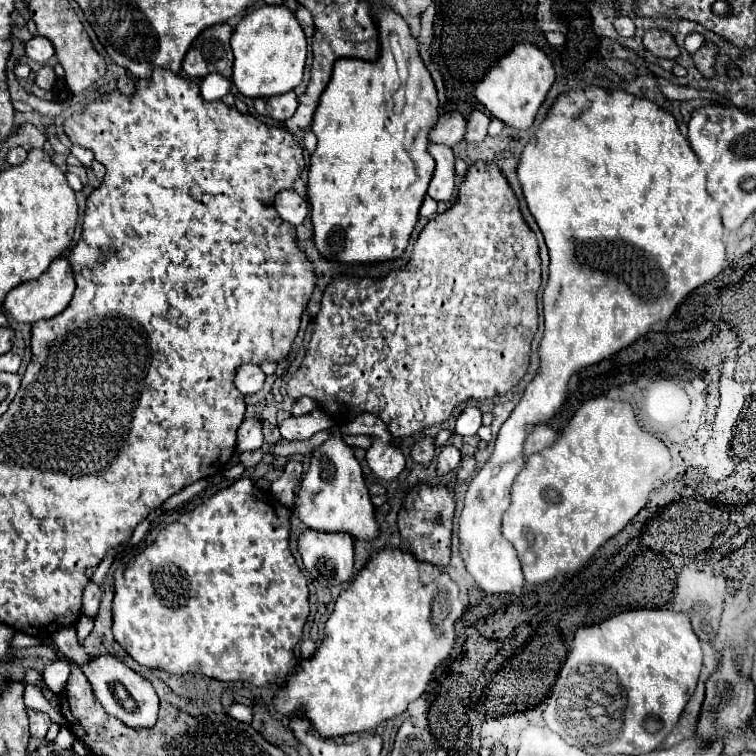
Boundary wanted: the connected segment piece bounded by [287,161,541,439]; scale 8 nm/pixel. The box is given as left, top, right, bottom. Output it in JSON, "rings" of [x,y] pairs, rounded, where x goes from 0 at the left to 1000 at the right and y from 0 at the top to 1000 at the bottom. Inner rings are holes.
{"rings":[[[631,213],[620,221],[620,229],[612,237],[612,245],[607,250],[607,263],[604,269],[591,276],[589,282],[573,287],[557,306],[557,311],[549,319],[549,329],[544,343],[530,353],[520,356],[515,364],[501,366],[501,369],[478,369],[467,364],[446,364],[430,382],[427,398],[425,398],[425,414],[417,419],[417,433],[414,443],[403,467],[403,475],[393,493],[382,501],[380,507],[380,522],[393,530],[398,525],[411,525],[417,528],[425,541],[446,560],[456,562],[475,552],[478,546],[493,546],[504,552],[504,557],[512,562],[512,570],[517,573],[520,581],[536,581],[546,578],[549,573],[557,573],[565,565],[573,562],[586,562],[599,541],[610,536],[612,530],[620,528],[649,528],[657,522],[668,522],[679,509],[689,504],[689,499],[697,491],[700,483],[700,467],[702,467],[702,451],[710,440],[710,385],[716,377],[716,343],[713,343],[713,329],[710,329],[710,316],[708,308],[697,300],[684,263],[679,258],[679,250],[673,247],[671,237],[665,229],[657,224],[652,216]],[[448,417],[451,427],[440,430],[440,419]]]}

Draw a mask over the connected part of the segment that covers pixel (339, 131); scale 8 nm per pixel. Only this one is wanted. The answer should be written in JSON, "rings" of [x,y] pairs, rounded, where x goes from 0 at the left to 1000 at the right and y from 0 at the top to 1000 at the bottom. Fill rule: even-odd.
{"rings":[[[493,7],[491,22],[501,44],[501,75],[496,81],[446,78],[411,163],[419,181],[406,245],[414,316],[430,343],[454,348],[530,340],[575,224],[565,194],[567,176],[581,157],[581,131],[573,102],[554,73],[554,54],[515,7]],[[525,83],[538,83],[541,91],[530,149],[520,134],[530,112]]]}

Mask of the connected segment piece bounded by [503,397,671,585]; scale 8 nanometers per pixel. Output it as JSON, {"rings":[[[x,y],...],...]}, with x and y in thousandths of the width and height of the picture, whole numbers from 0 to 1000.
{"rings":[[[787,525],[776,533],[771,533],[763,546],[758,549],[758,554],[753,557],[753,562],[745,567],[745,573],[739,575],[737,586],[731,586],[729,591],[724,591],[724,597],[713,597],[713,599],[705,599],[700,602],[697,607],[697,618],[684,628],[681,639],[679,639],[679,649],[676,649],[676,671],[673,676],[668,679],[665,684],[665,708],[671,716],[679,718],[679,724],[684,726],[684,734],[689,739],[689,750],[692,750],[692,758],[694,758],[694,769],[700,774],[716,774],[716,771],[724,771],[734,763],[761,759],[782,739],[782,734],[792,726],[792,721],[798,721],[803,713],[808,713],[811,708],[816,708],[856,665],[856,657],[861,652],[861,647],[866,644],[866,639],[872,636],[869,631],[872,628],[880,628],[882,626],[882,618],[885,618],[885,594],[877,589],[877,583],[866,575],[861,575],[858,570],[851,570],[843,557],[840,557],[840,549],[837,549],[837,538],[832,533],[824,533],[824,530],[808,530],[803,525]]]}

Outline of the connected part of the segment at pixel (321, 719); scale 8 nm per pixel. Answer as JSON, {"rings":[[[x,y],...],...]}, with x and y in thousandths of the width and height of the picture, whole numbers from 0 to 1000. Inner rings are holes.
{"rings":[[[528,726],[496,731],[462,779],[448,787],[443,806],[430,824],[430,843],[414,869],[396,872],[393,885],[380,893],[372,909],[366,909],[361,935],[377,959],[385,951],[398,948],[409,954],[425,975],[491,967],[504,954],[530,946],[538,933],[562,914],[575,882],[599,861],[599,827],[612,808],[615,803],[607,795],[604,771],[589,755],[583,755],[581,763],[578,750],[554,745],[544,731]]]}

